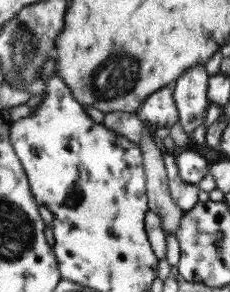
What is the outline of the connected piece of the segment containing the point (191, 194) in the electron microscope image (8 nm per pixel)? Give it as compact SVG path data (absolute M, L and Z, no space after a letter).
M175 152L171 155L164 155L164 159L168 170L170 191L175 204L185 212L195 208L195 205L199 202L200 188L181 176Z

